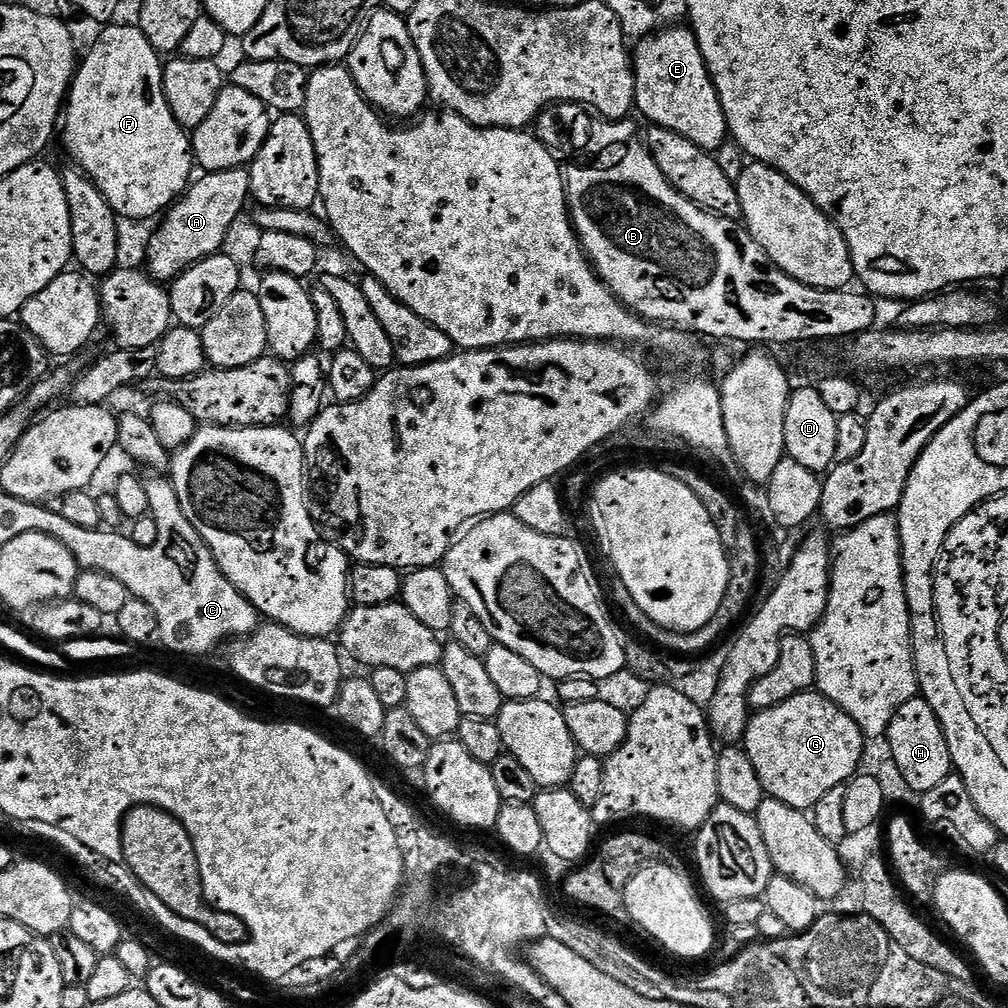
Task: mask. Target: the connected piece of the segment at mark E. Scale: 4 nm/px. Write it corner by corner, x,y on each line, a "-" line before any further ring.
664,26
635,41
632,57
632,72
636,75
636,102
635,111
641,112
649,121
649,125
666,130
674,130
674,134
682,134
694,146
702,150
715,153
716,148
729,139
730,133
726,114
722,110
722,102
718,98
718,90
708,73
706,62
702,58
702,50
696,41
696,35
691,27
676,28
680,26

